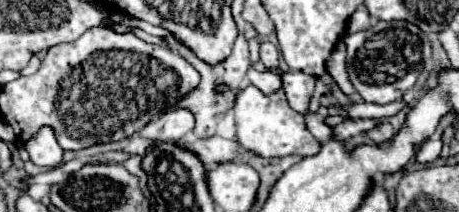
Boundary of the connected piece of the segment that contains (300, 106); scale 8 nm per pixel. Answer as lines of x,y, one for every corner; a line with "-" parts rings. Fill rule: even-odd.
298,71
285,72
280,77
291,108
305,114
314,93
315,77

